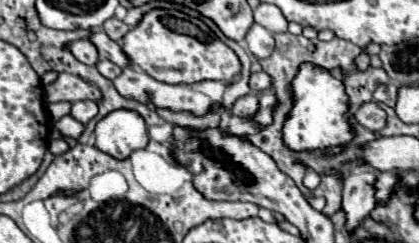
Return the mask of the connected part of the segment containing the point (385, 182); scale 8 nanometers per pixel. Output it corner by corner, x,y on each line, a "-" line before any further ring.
393,171
377,175
377,183
375,183
377,193
375,193
375,199
379,203
385,203
389,199
389,195
391,195
391,191
393,191
393,187
395,187
395,183
397,183
399,177
401,177
401,173
393,173

